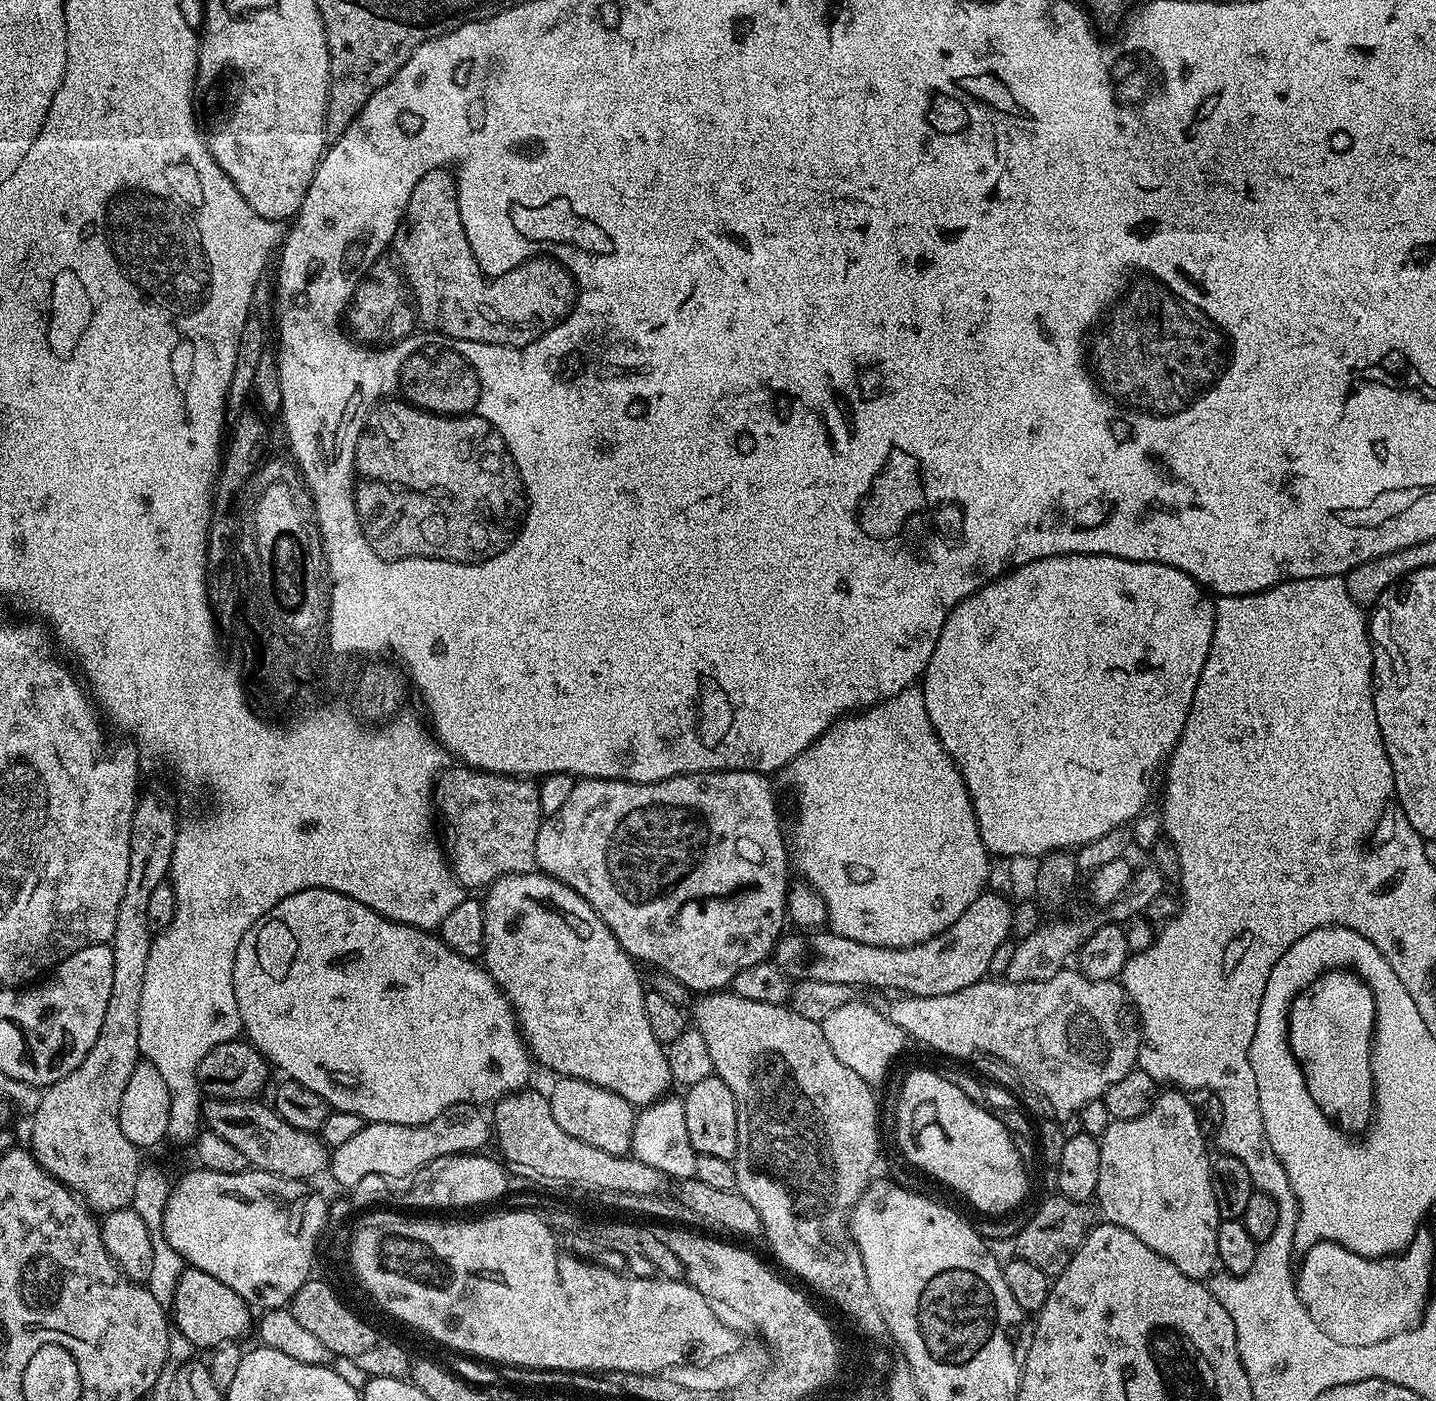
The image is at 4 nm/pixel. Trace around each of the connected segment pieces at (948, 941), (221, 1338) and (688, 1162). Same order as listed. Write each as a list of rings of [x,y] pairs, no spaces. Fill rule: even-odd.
[[[985,890],[962,910],[958,922],[921,944],[867,944],[831,930],[816,930],[809,940],[804,934],[781,935],[774,949],[774,962],[793,981],[842,982],[857,989],[889,988],[892,994],[910,996],[954,994],[989,975],[990,958],[994,958],[998,946],[1007,943],[1011,935],[1012,911],[1013,905],[1007,897]]]
[[[191,1266],[185,1267],[178,1278],[178,1286],[170,1305],[170,1316],[175,1331],[181,1332],[196,1350],[211,1350],[231,1340],[243,1341],[248,1327],[254,1324],[253,1309],[238,1294],[234,1294],[230,1286],[222,1286],[218,1278],[210,1278],[210,1274]]]
[[[665,1095],[653,1104],[641,1107],[636,1112],[636,1121],[632,1127],[632,1147],[630,1154],[638,1162],[646,1162],[646,1166],[654,1166],[664,1177],[673,1181],[693,1179],[696,1175],[694,1162],[697,1153],[690,1146],[690,1134],[686,1130],[686,1110],[684,1101],[679,1095]]]

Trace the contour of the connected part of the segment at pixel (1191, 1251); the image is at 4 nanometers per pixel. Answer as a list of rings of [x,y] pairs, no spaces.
[[[1180,1090],[1161,1091],[1146,1114],[1129,1120],[1112,1121],[1103,1136],[1099,1137],[1102,1166],[1098,1170],[1095,1199],[1100,1200],[1104,1207],[1103,1219],[1107,1223],[1130,1230],[1130,1234],[1134,1234],[1134,1238],[1142,1238],[1150,1250],[1174,1262],[1182,1274],[1203,1281],[1213,1275],[1218,1264],[1216,1255],[1221,1219],[1211,1188],[1213,1161],[1204,1145],[1204,1132],[1200,1129],[1202,1120],[1197,1105],[1195,1108],[1184,1096],[1187,1095]]]

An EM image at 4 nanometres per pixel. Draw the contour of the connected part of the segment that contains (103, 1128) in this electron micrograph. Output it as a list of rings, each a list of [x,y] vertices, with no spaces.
[[[152,788],[141,795],[136,802],[132,829],[130,830],[130,870],[126,870],[126,890],[122,890],[122,902],[118,902],[118,922],[114,922],[114,934],[110,947],[114,954],[114,982],[110,982],[110,1002],[106,1002],[106,1014],[102,1018],[102,1030],[94,1038],[94,1046],[78,1062],[78,1070],[70,1070],[66,1078],[49,1084],[39,1093],[36,1113],[32,1116],[32,1144],[30,1151],[46,1171],[58,1182],[62,1182],[93,1213],[107,1214],[127,1208],[134,1198],[134,1186],[142,1167],[141,1149],[132,1145],[122,1134],[119,1125],[119,1106],[122,1094],[133,1073],[137,1061],[141,1059],[138,1046],[138,1010],[142,1007],[142,986],[146,979],[146,958],[150,958],[150,946],[154,935],[146,918],[150,897],[159,884],[169,879],[172,871],[172,855],[176,841],[178,815],[172,805],[172,796],[164,788]]]

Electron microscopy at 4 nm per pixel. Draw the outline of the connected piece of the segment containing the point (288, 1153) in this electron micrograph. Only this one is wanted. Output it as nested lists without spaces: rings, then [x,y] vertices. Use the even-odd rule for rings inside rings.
[[[260,1098],[250,1100],[205,1099],[202,1104],[203,1127],[209,1132],[218,1134],[218,1138],[226,1138],[226,1142],[231,1142],[248,1159],[249,1165],[257,1172],[278,1174],[282,1178],[290,1178],[291,1180],[311,1181],[312,1176],[318,1175],[323,1168],[325,1171],[330,1164],[330,1150],[319,1135],[290,1126],[290,1122],[286,1122],[277,1114],[275,1107],[268,1105],[267,1108],[262,1101],[263,1099]]]

